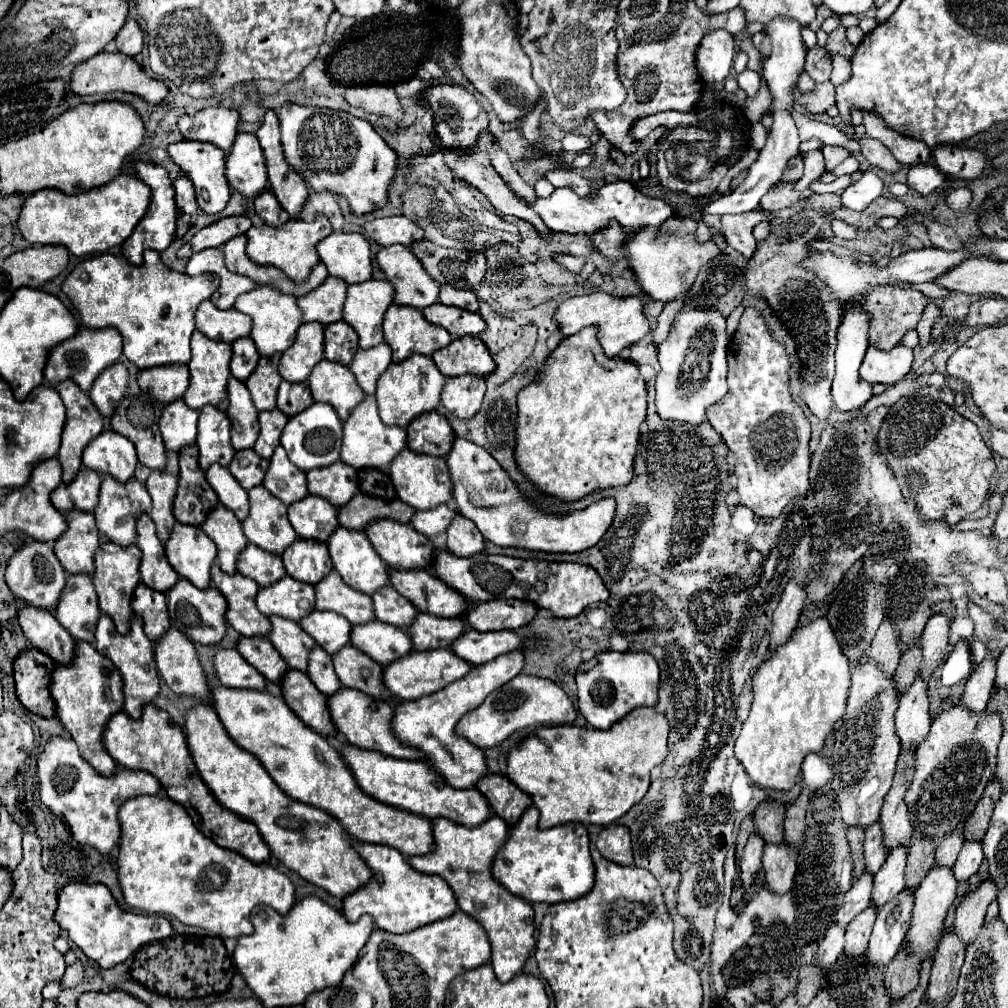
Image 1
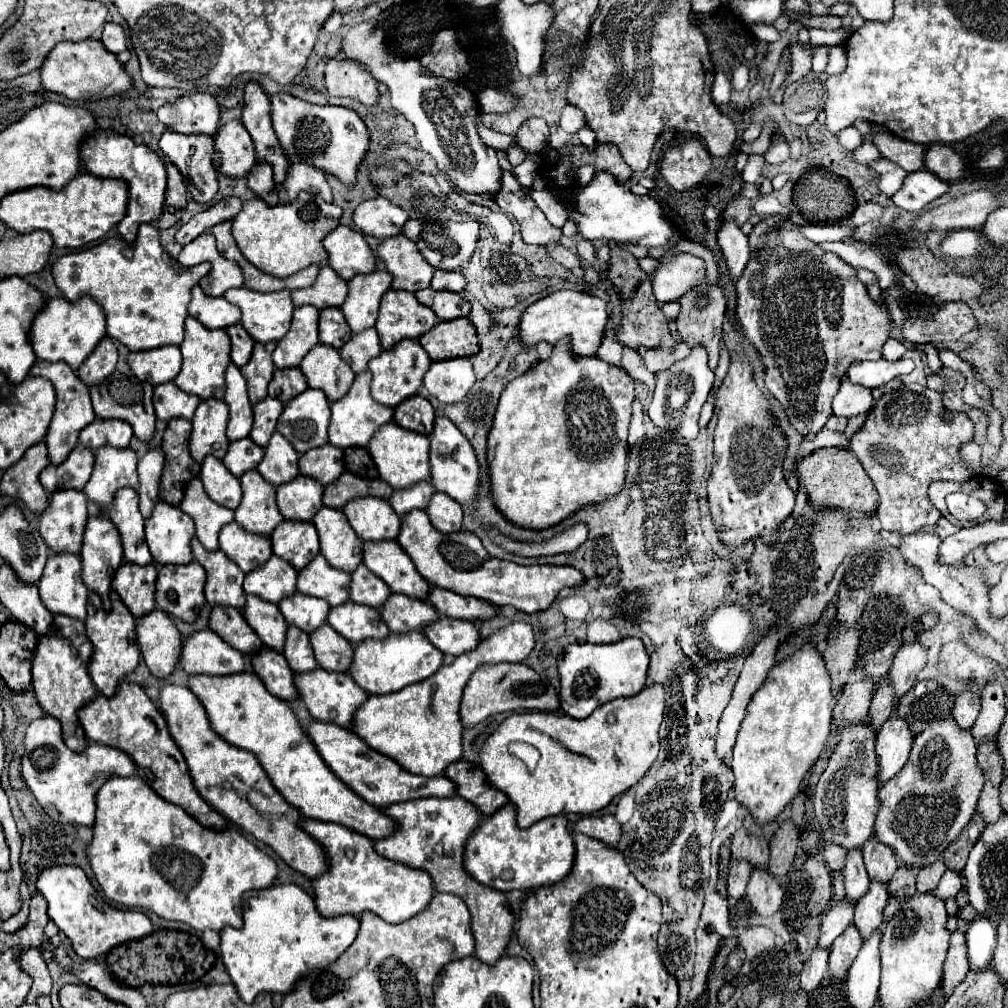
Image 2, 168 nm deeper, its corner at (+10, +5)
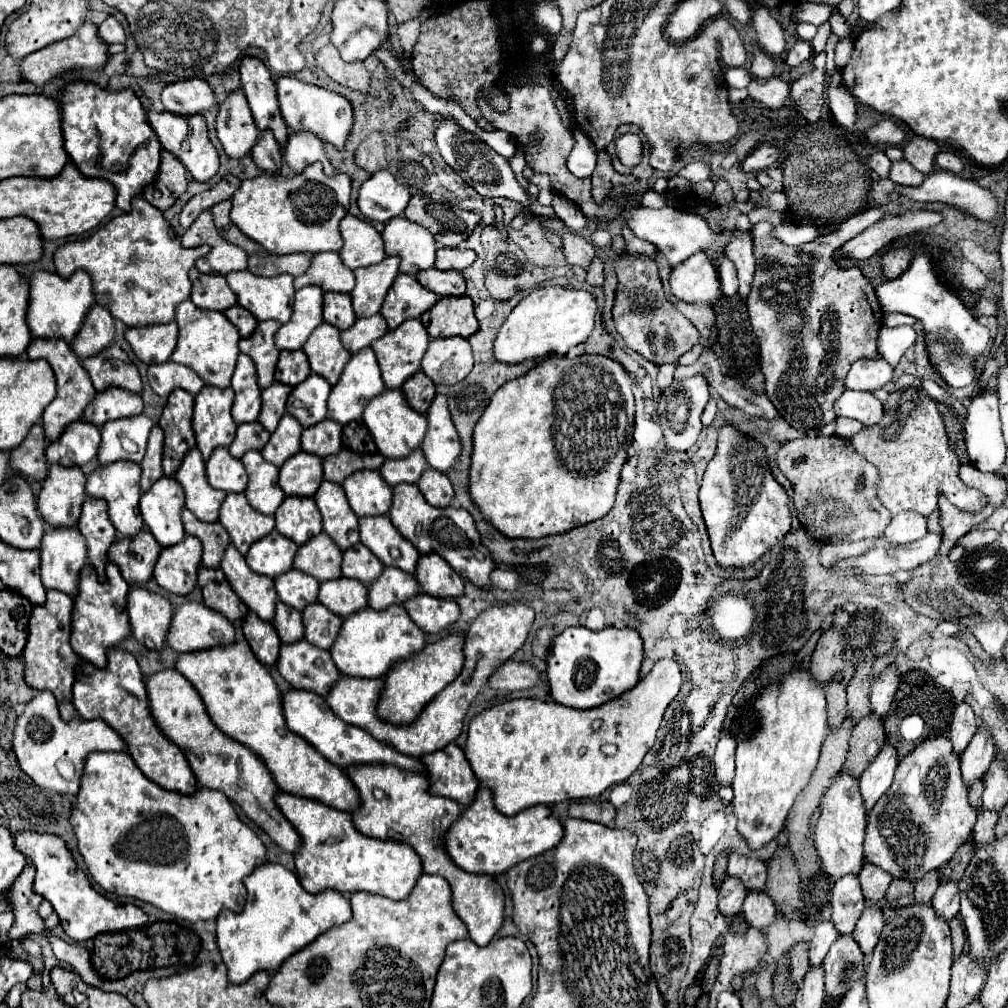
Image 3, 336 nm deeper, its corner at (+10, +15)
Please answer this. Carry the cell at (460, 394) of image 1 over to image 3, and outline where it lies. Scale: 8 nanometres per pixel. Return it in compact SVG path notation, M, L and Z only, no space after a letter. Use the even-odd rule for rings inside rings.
M462 337L432 339L422 359L422 371L438 385L456 385L472 371L470 343Z

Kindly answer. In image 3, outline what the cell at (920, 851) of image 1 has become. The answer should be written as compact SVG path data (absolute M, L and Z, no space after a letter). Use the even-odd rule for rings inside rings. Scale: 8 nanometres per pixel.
M894 879L886 891L886 903L892 905L892 907L900 907L900 905L908 905L914 901L912 897L912 881L906 881L906 879Z

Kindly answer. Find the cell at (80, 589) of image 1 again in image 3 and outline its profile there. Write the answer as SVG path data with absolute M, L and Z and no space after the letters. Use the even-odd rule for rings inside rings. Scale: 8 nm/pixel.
M78 529L46 531L40 545L42 585L66 595L78 593L80 571L86 565L86 541Z

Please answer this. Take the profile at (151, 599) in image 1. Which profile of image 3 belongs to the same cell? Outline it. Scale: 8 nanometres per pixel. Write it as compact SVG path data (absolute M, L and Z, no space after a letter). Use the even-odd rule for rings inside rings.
M150 531L138 533L138 537L132 539L116 539L110 547L108 559L120 569L122 577L130 585L140 585L150 581L154 565L158 561L162 547L154 537L150 537Z

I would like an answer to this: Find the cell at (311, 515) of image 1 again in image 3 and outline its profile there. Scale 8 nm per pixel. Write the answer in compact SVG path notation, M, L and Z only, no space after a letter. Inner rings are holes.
M300 451L294 459L286 461L280 467L278 485L282 487L284 495L296 497L312 497L322 483L322 459L310 453Z

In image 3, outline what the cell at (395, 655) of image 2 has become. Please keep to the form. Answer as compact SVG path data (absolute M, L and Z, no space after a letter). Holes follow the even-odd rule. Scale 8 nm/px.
M388 607L386 611L366 609L366 613L354 613L354 617L348 617L340 629L340 635L334 643L334 647L330 649L330 655L342 675L364 677L364 679L384 679L398 661L404 661L404 659L420 653L424 647L426 647L426 635L422 633L422 629L418 629L418 625L414 625L414 621L410 621L410 615L406 613L406 609Z

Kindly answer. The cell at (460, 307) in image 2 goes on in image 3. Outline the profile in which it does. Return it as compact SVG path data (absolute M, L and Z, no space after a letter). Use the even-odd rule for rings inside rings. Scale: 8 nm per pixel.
M426 269L416 275L418 283L440 297L462 297L466 295L466 283L458 271L438 271Z

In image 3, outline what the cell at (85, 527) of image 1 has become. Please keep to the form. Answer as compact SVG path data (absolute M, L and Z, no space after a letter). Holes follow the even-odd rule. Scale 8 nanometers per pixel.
M50 467L38 495L38 513L54 527L74 527L78 523L82 503L86 499L86 477L80 469Z

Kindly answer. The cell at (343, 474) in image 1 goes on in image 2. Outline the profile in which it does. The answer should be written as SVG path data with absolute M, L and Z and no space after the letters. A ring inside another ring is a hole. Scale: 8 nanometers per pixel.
M330 443L326 447L314 447L300 455L300 473L320 481L322 485L334 483L334 479L338 479L342 471L344 471L344 453L342 449Z

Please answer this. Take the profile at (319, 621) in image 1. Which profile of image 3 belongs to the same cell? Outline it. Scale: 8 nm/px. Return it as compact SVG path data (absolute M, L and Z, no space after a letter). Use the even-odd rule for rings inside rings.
M290 569L290 573L276 577L274 583L276 583L278 599L296 611L302 611L306 605L318 601L320 583L314 581L314 577L306 577L306 573L298 573L296 569Z

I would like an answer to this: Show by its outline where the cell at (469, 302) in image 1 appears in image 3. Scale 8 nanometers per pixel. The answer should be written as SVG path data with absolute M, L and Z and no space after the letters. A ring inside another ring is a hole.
M440 247L436 251L436 269L442 271L462 271L474 263L474 251L460 251L460 249L450 249L450 247Z

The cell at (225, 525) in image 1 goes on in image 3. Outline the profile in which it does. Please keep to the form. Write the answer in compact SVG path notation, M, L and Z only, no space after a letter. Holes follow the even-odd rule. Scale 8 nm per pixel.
M198 449L186 453L174 479L182 485L186 493L186 509L190 509L204 523L216 523L226 493L208 485L204 459L200 457Z

